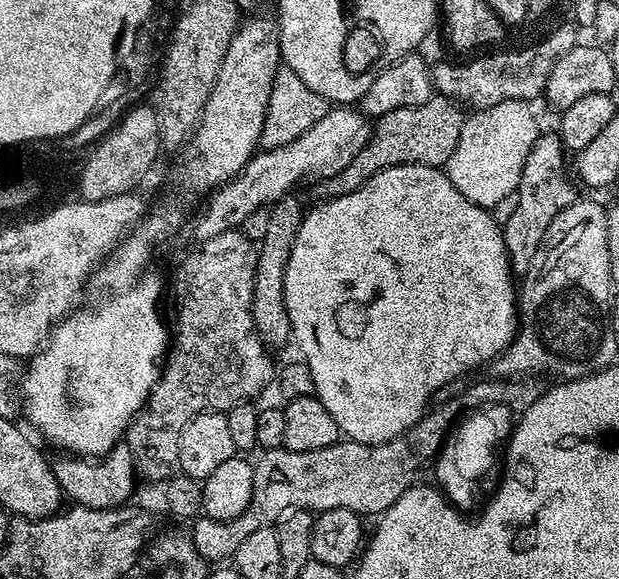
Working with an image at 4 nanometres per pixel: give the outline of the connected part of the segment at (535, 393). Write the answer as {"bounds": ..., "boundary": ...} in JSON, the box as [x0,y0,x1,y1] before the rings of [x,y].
{"bounds":[190,375,546,563],"boundary":[[[540,375],[491,380],[476,381],[473,385],[466,386],[461,391],[460,397],[448,397],[437,409],[429,408],[417,425],[411,425],[401,437],[396,437],[393,441],[383,441],[381,445],[367,445],[341,439],[335,441],[330,447],[322,447],[322,451],[290,451],[283,447],[263,450],[259,454],[261,457],[255,458],[254,461],[254,491],[250,495],[250,507],[246,507],[242,515],[229,521],[215,521],[201,515],[191,522],[190,536],[198,555],[202,555],[209,563],[227,562],[224,561],[227,557],[228,560],[235,558],[238,547],[242,539],[246,539],[246,535],[258,531],[258,527],[275,526],[281,517],[295,513],[297,509],[307,509],[313,515],[319,515],[331,509],[345,509],[361,515],[367,515],[367,513],[379,515],[386,512],[407,489],[417,484],[419,477],[416,476],[419,475],[420,468],[428,460],[428,464],[433,460],[434,450],[448,436],[454,422],[461,414],[465,411],[486,408],[488,405],[501,405],[511,411],[523,411],[533,405],[543,395],[546,388],[545,378]]]}

